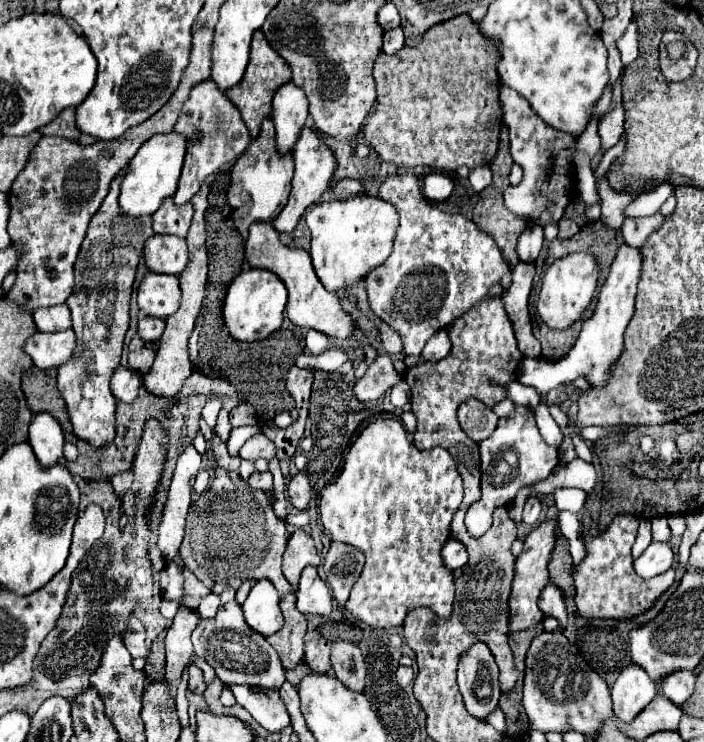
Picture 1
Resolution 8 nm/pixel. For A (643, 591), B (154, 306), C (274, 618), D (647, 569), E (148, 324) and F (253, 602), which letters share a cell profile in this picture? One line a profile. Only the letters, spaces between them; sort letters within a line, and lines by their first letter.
A
B
C F
D
E

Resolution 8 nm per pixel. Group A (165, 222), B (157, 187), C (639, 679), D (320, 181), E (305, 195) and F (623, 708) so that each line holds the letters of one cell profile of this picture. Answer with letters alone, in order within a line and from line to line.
A
B
C F
D E

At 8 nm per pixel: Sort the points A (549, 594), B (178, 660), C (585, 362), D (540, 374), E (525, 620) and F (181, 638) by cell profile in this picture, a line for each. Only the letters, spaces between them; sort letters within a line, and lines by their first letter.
A
B F
C D
E

